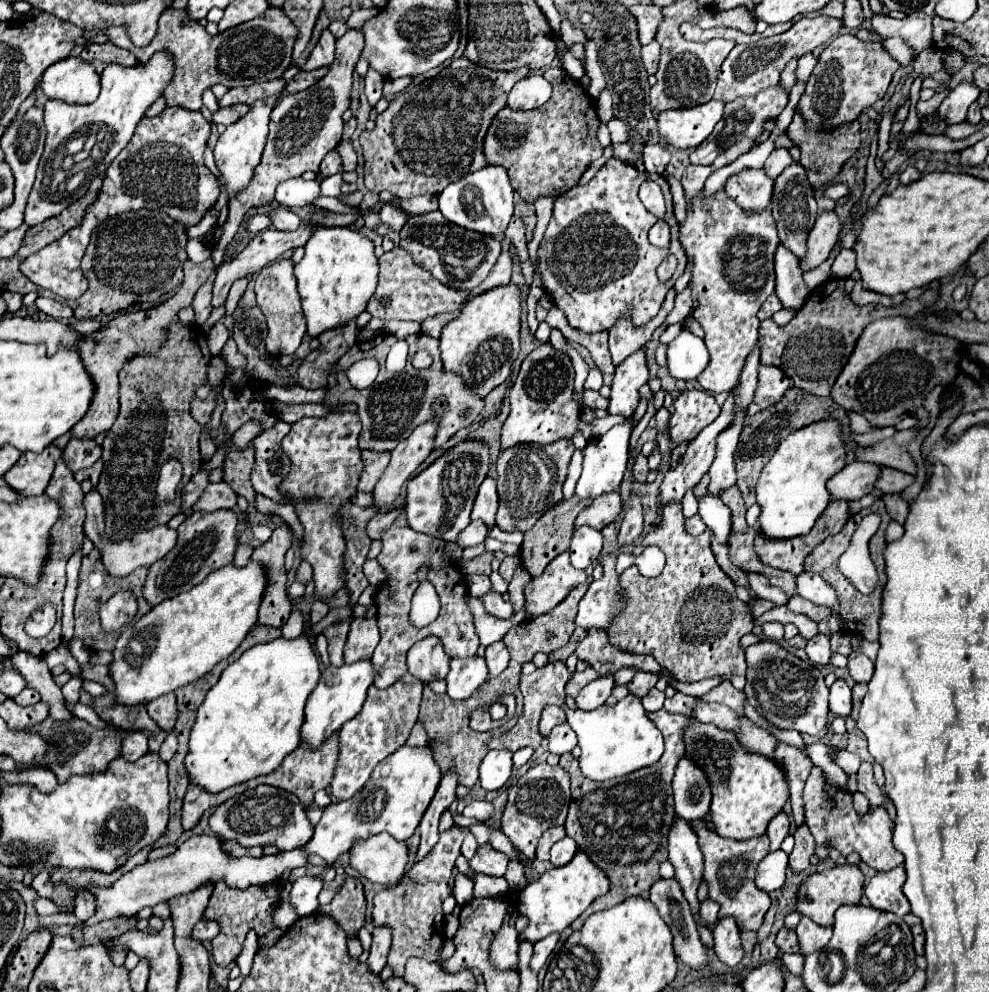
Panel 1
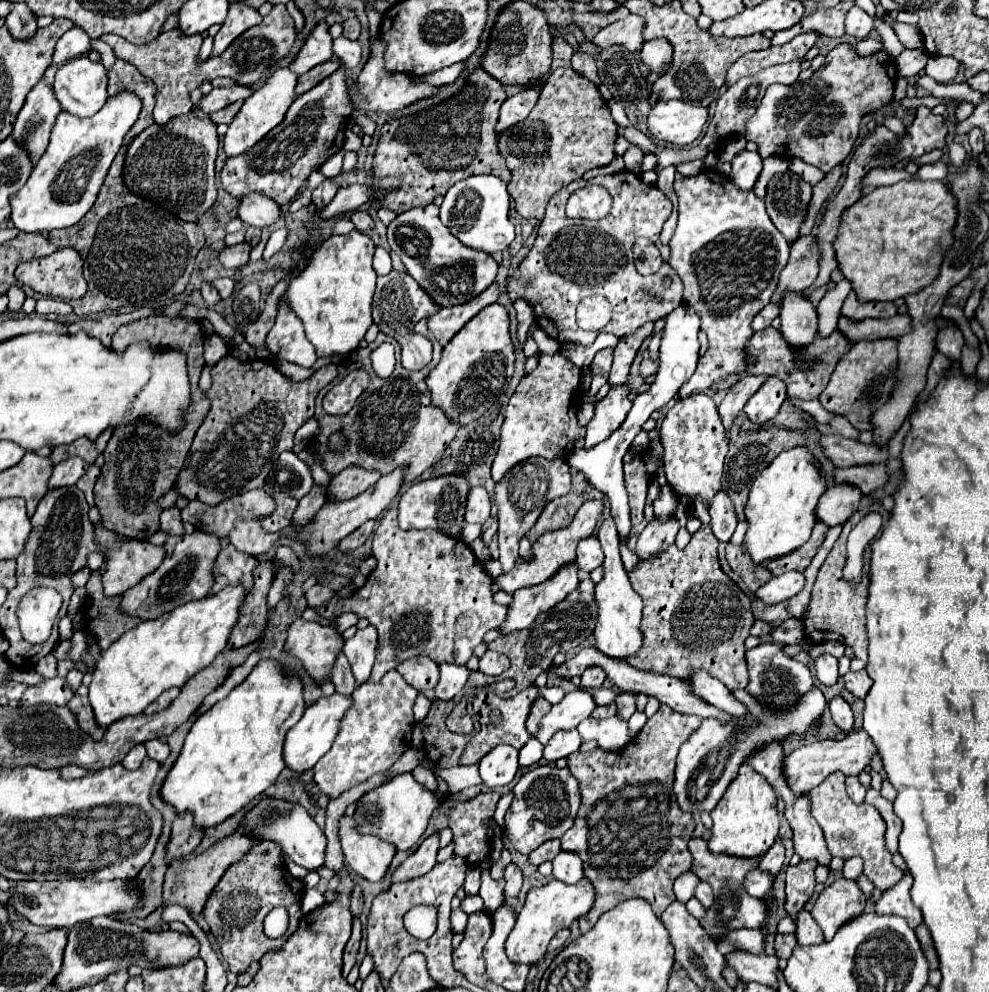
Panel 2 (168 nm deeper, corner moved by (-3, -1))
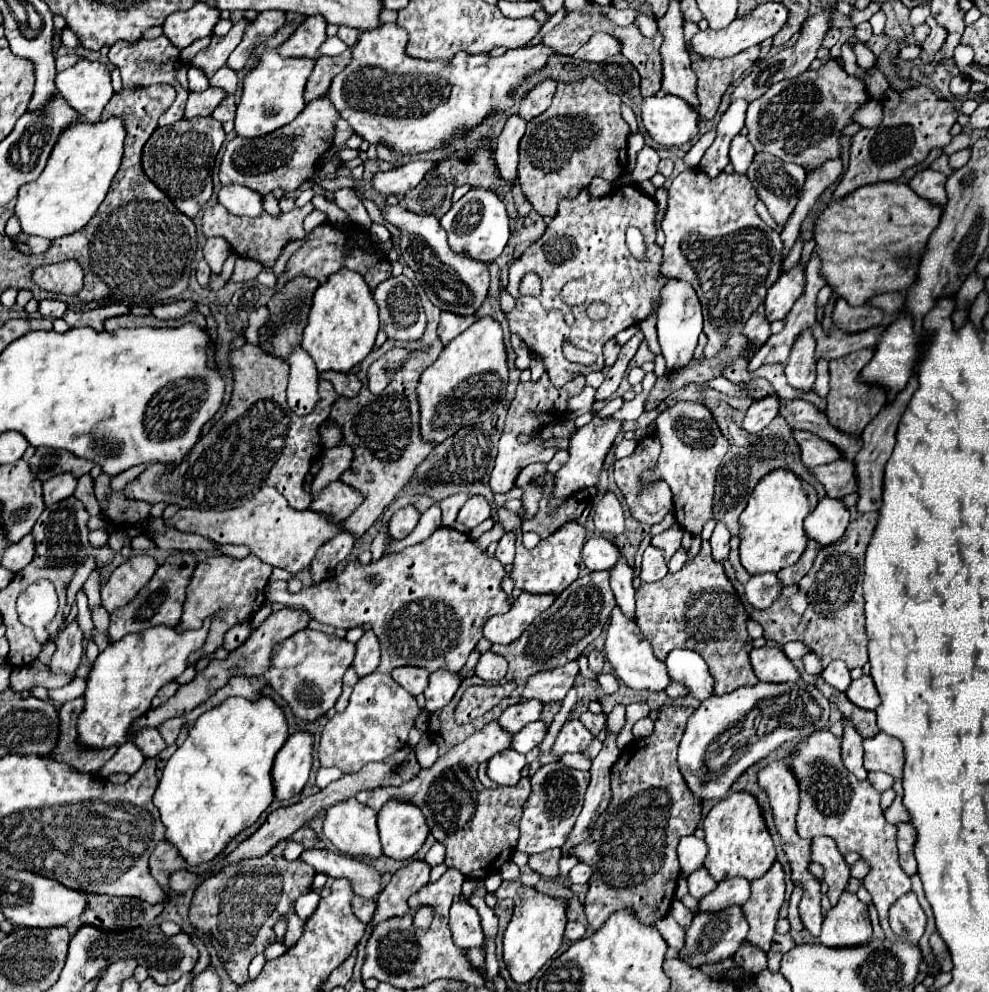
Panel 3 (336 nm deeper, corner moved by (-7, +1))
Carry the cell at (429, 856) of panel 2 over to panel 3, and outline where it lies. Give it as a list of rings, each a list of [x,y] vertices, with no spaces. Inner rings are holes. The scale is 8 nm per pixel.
[[[419,860],[409,862],[397,874],[393,874],[391,882],[383,888],[383,892],[377,898],[377,910],[371,920],[371,926],[377,926],[379,922],[393,916],[403,916],[407,912],[407,898],[427,882],[429,882],[429,866],[427,862]]]

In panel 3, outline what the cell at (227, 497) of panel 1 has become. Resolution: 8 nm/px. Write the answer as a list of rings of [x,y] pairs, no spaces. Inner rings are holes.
[[[263,488],[249,502],[227,512],[197,512],[181,508],[173,518],[165,520],[165,526],[175,528],[179,532],[199,534],[217,544],[249,546],[251,554],[291,574],[297,574],[307,568],[311,564],[311,558],[315,558],[317,548],[327,542],[327,538],[333,538],[341,532],[339,524],[333,524],[325,514],[315,514],[311,510],[293,510],[291,506],[287,506],[287,500],[275,488]]]

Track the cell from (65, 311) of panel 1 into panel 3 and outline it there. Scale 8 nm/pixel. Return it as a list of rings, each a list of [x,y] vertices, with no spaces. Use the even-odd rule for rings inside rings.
[[[41,300],[39,302],[39,314],[45,318],[61,318],[67,310],[67,304],[61,300]]]

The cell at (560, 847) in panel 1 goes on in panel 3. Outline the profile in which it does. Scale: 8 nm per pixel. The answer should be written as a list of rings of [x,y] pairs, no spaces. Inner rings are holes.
[[[581,862],[581,864],[577,864],[577,866],[569,872],[569,878],[571,878],[573,884],[587,884],[589,878],[591,878],[591,874],[593,874],[591,866],[587,866],[585,862]]]

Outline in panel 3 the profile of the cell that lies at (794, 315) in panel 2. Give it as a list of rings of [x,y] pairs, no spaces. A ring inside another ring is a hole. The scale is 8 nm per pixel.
[[[811,330],[801,334],[789,354],[789,364],[785,366],[787,384],[799,392],[811,392],[815,382],[815,342],[811,338]]]

